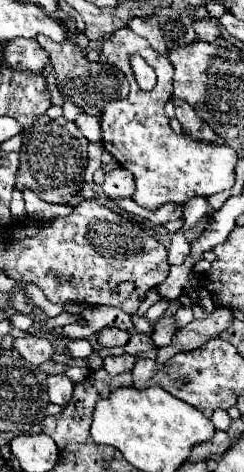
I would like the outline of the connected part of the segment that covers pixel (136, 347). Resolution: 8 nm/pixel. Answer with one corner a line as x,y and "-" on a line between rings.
133,333
131,339
129,339
129,343
123,349
125,349
125,353
129,353
129,355
135,357
135,355
141,355
141,353
149,351
151,347
153,347
153,343
151,343
149,335
145,335
145,333

